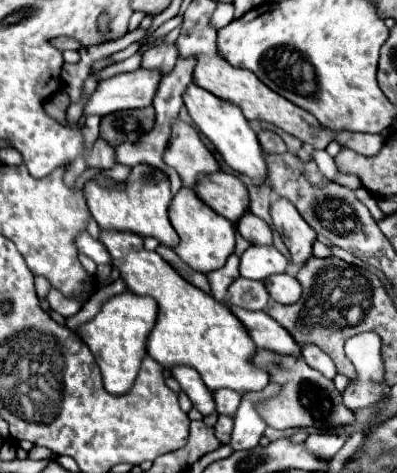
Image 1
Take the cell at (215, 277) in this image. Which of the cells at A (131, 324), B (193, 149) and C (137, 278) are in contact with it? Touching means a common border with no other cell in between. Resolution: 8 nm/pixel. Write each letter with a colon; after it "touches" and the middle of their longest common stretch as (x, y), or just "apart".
A: apart
B: apart
C: touches (215, 298)

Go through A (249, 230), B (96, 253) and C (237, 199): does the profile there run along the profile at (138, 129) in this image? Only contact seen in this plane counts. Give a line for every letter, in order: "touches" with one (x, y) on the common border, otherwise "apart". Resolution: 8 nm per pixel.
A: apart
B: apart
C: apart

